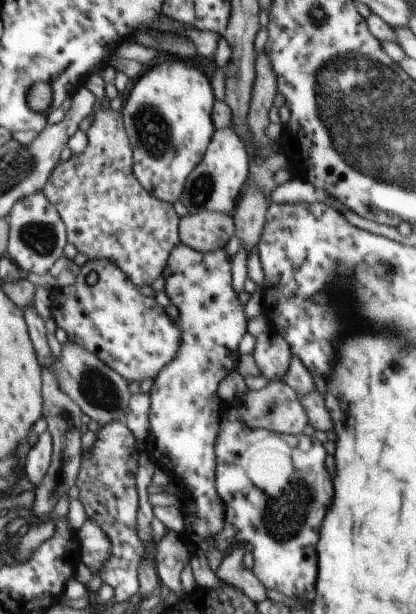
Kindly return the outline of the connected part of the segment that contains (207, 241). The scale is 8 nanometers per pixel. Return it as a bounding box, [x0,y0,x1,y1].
[180,211,234,252]

